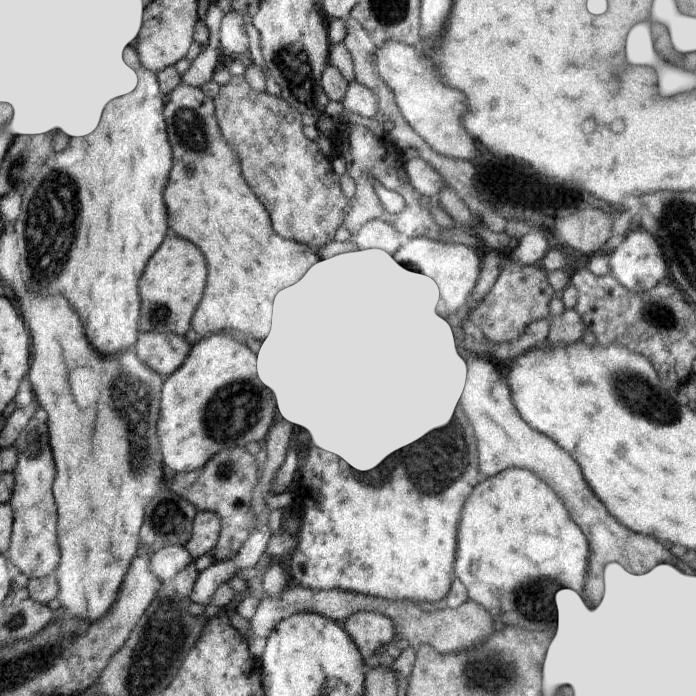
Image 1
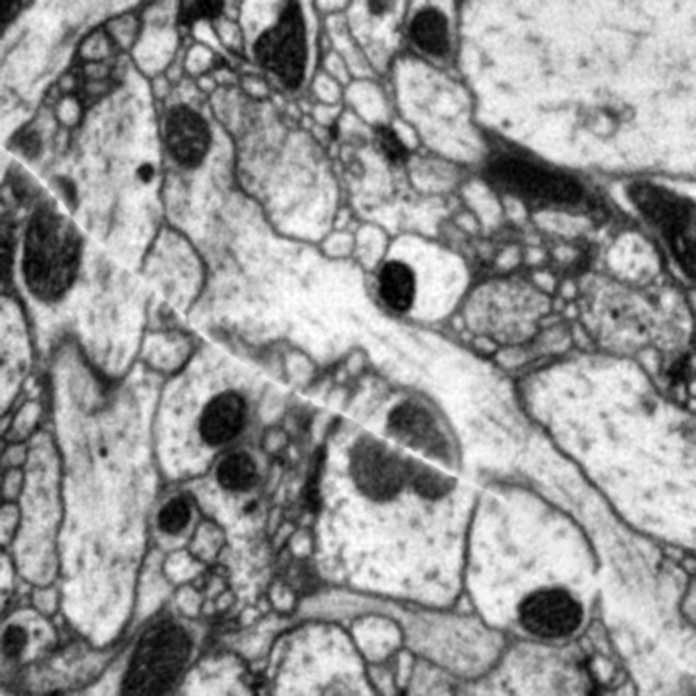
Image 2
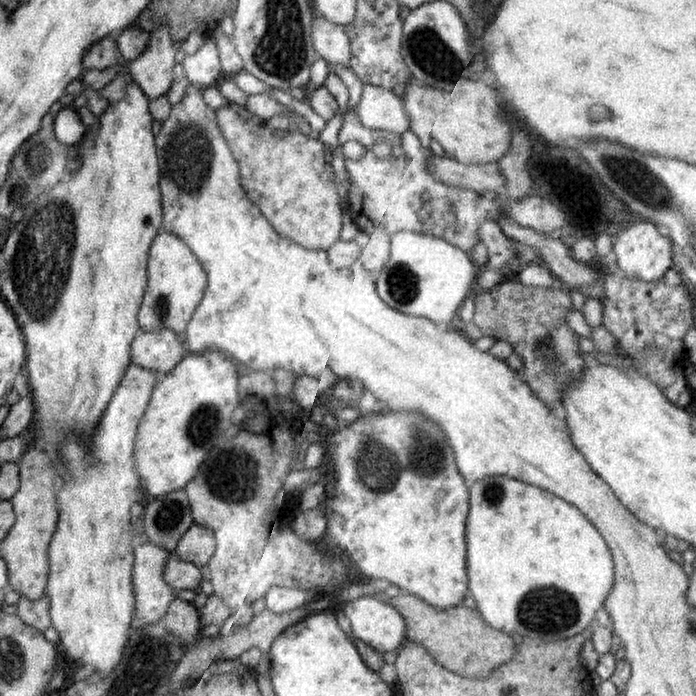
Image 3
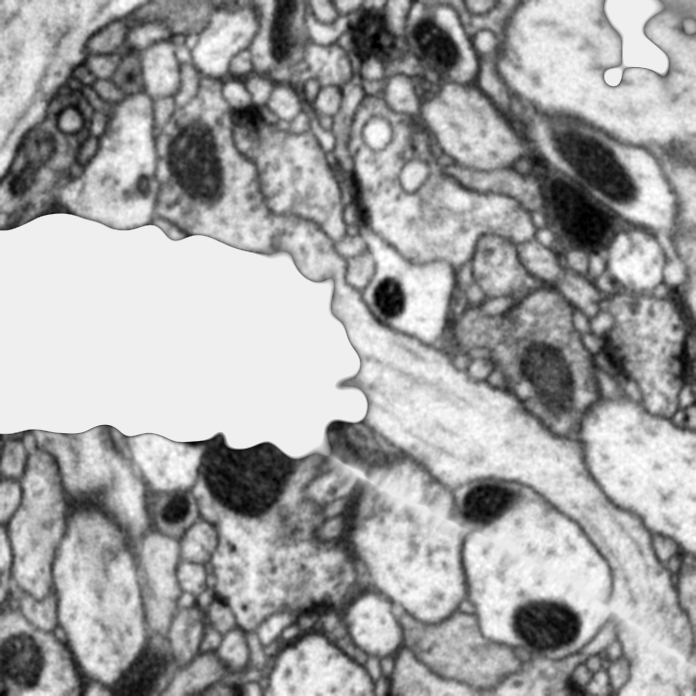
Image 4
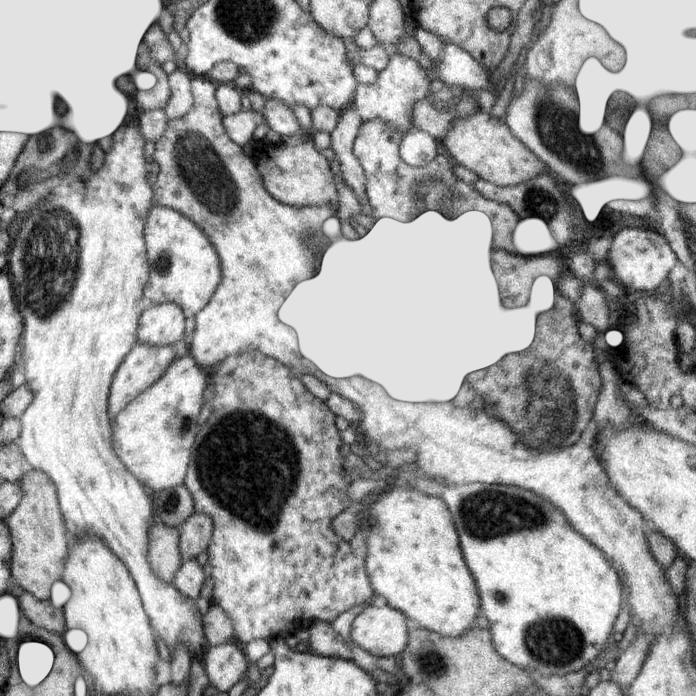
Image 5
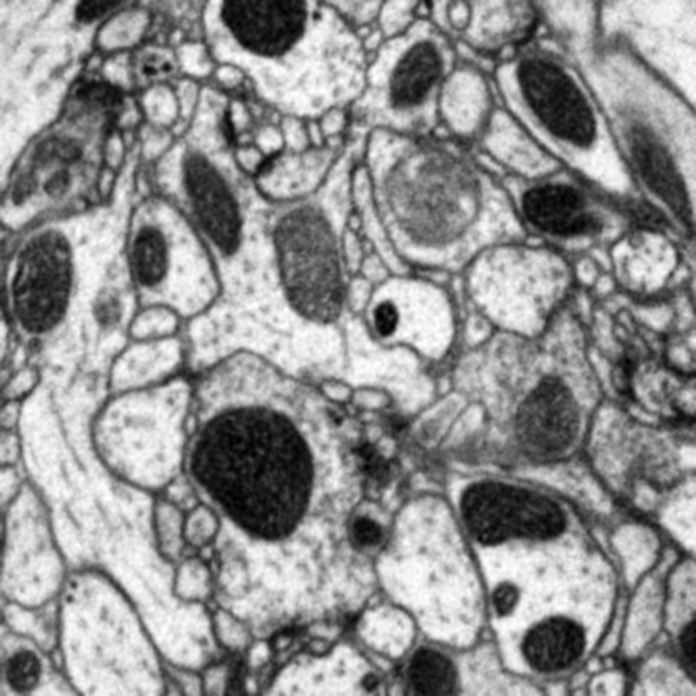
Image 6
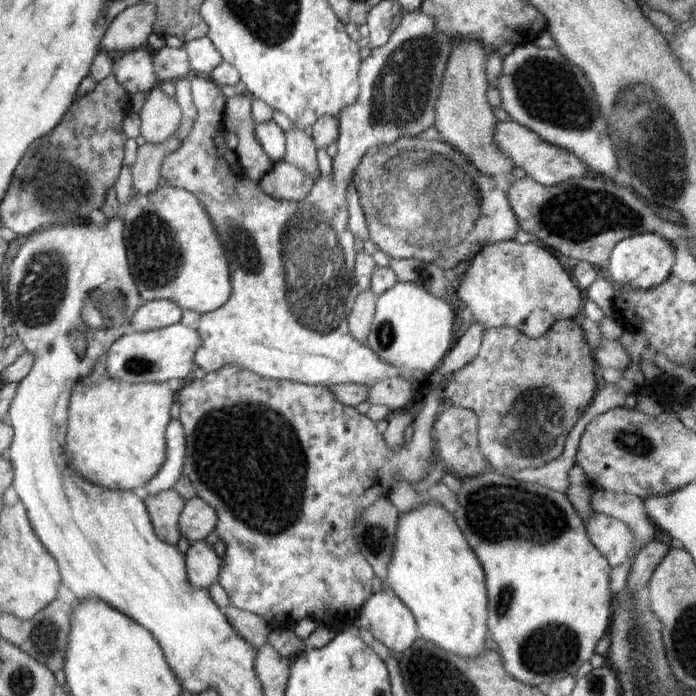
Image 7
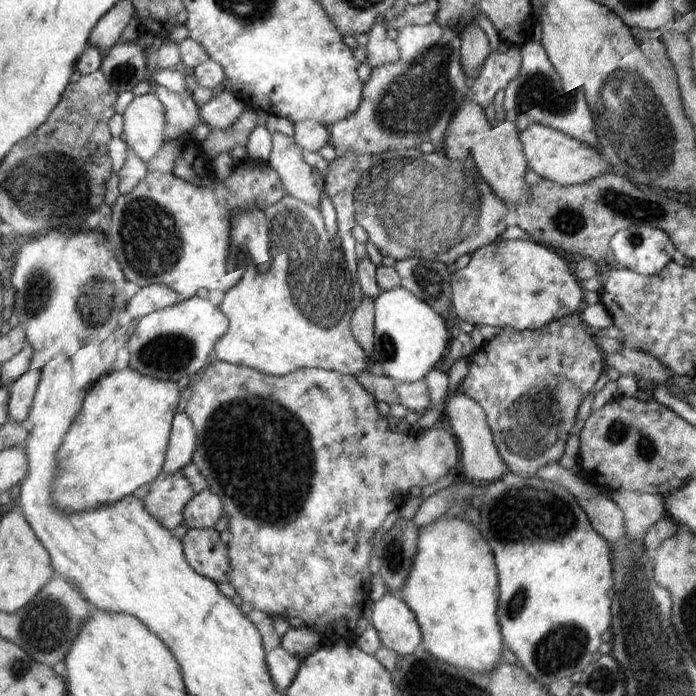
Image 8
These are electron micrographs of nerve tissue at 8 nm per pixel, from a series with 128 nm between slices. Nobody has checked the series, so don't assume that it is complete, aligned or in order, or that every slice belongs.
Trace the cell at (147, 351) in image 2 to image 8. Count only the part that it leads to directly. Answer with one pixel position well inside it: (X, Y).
(152, 299)

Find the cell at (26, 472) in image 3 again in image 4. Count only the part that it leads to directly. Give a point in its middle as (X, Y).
(35, 531)

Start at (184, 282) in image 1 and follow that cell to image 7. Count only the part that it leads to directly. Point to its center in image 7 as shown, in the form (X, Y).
(174, 256)

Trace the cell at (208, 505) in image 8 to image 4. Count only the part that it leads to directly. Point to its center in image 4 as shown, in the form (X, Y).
(196, 548)

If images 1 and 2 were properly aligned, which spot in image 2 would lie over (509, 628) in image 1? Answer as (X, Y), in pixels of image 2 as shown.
(514, 631)

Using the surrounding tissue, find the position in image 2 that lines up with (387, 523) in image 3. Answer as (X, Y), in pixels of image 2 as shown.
(389, 534)

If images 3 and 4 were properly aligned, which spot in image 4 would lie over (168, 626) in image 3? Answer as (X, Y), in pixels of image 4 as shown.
(177, 624)

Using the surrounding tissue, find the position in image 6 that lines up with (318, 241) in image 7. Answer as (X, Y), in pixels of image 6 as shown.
(311, 235)

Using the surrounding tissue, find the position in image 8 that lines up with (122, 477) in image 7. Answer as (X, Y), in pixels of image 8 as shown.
(130, 478)

